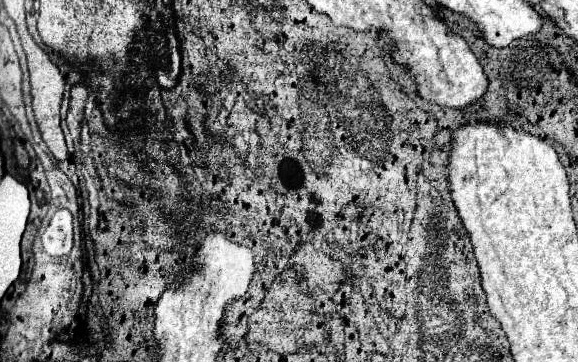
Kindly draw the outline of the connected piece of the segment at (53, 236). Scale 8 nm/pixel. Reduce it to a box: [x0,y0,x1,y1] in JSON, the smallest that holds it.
[42,209,74,255]

